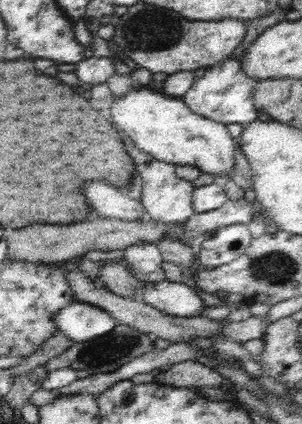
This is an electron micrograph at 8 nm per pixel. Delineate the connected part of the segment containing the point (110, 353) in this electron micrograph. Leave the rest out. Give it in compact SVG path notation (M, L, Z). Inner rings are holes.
M115 326L109 333L97 336L86 342L74 342L65 353L61 353L59 357L53 357L51 361L45 363L45 368L49 371L63 369L63 367L71 368L79 371L87 370L90 375L93 373L111 373L125 363L129 363L133 357L139 357L147 351L160 351L153 342L153 337L147 333L140 332L131 326Z

